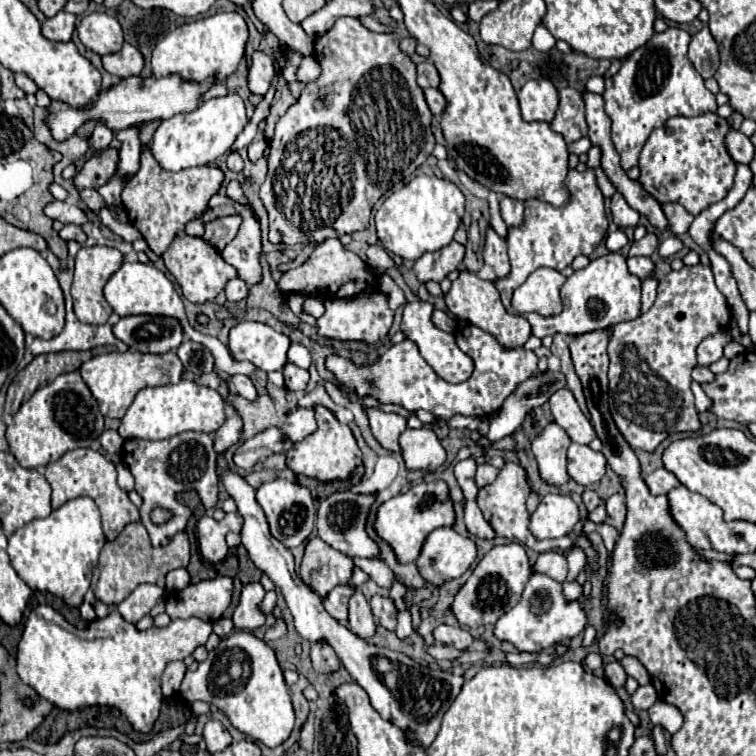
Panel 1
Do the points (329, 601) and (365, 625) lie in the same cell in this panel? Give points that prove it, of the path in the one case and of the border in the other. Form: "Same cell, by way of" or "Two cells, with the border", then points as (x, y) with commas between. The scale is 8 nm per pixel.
Two cells, with the border (349, 620), (349, 599), (350, 596), (352, 596), (353, 594), (354, 588)

